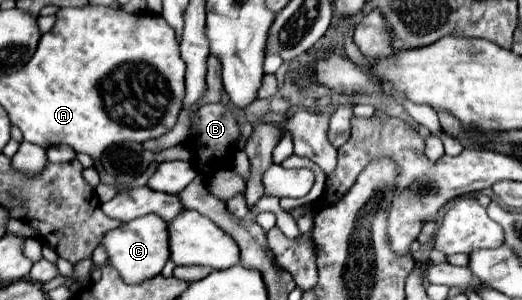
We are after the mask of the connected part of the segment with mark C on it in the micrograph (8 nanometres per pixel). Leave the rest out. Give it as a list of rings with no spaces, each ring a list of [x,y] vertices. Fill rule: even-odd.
[[[141,216],[137,220],[125,222],[119,228],[111,230],[101,238],[101,246],[109,256],[109,264],[117,268],[121,280],[125,284],[139,284],[147,278],[161,274],[165,262],[169,260],[169,244],[167,244],[167,222],[159,216]]]

